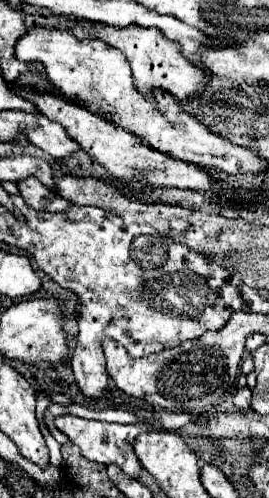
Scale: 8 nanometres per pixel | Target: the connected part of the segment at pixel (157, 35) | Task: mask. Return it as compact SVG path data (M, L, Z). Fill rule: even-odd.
M65 17L63 27L69 29L79 39L95 37L95 39L103 39L107 45L119 49L131 65L131 71L135 77L135 87L149 101L155 101L155 97L153 97L155 89L163 89L163 91L171 93L173 97L177 97L179 101L193 101L193 99L197 99L197 103L203 101L201 95L197 95L197 87L205 85L207 71L195 67L189 59L185 59L181 53L181 45L175 41L169 41L159 29L139 27L139 25L113 27L113 25L99 25L97 21L79 21L79 19L71 19L71 17Z

